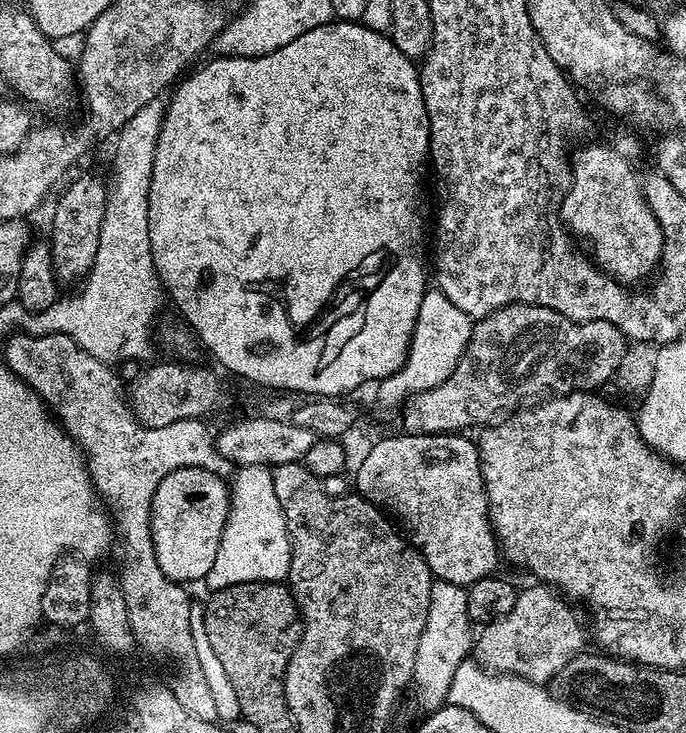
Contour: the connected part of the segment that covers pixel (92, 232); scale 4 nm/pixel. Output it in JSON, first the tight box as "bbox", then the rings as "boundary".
{"bbox":[52,176,108,281],"boundary":[[[80,176],[60,196],[52,212],[52,261],[57,281],[76,280],[88,275],[88,268],[98,252],[98,234],[106,214],[108,184],[96,176]]]}

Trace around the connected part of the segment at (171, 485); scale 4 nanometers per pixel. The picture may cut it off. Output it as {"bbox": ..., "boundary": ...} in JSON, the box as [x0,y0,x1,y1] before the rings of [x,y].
{"bbox":[150,468,230,586],"boundary":[[[179,468],[158,482],[150,522],[154,554],[158,554],[158,566],[162,566],[166,578],[188,586],[191,580],[203,581],[208,577],[226,526],[229,499],[230,488],[225,477],[216,476],[205,468]]]}

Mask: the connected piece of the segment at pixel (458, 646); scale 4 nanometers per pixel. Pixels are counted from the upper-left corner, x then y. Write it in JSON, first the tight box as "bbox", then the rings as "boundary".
{"bbox":[411,580,474,713],"boundary":[[[436,580],[430,590],[430,610],[422,638],[418,638],[418,654],[414,658],[411,687],[416,688],[416,700],[425,713],[443,708],[454,670],[463,660],[469,659],[474,648],[474,625],[466,610],[467,587]]]}

